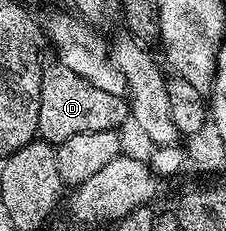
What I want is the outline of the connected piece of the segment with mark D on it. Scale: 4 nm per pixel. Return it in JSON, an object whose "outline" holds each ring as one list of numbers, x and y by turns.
{"outline":[[49,59,42,70,40,83,40,109,38,110,39,139,59,146,66,138,74,138,74,134,86,134,98,130,116,130,123,120,130,116,130,105,124,96,106,94,106,90,98,90,98,86,90,86,86,78,78,78,74,70,62,66,58,59]]}

